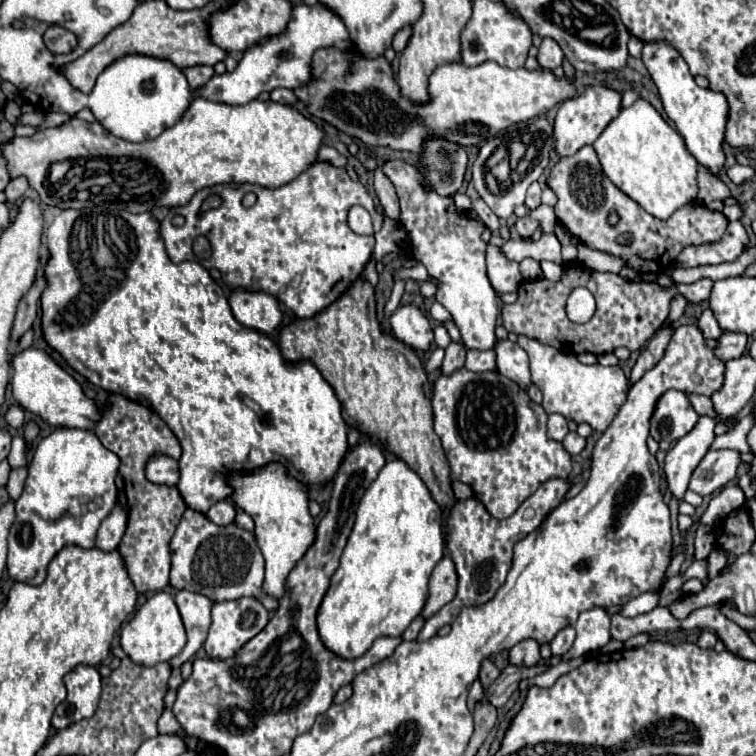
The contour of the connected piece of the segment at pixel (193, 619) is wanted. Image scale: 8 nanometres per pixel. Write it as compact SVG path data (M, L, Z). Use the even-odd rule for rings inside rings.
M179 591L175 597L175 603L179 611L183 611L183 623L187 629L187 645L185 649L173 657L169 663L173 669L179 669L185 661L189 661L195 651L199 651L207 639L209 627L211 627L211 607L213 601L209 601L201 593L191 591Z

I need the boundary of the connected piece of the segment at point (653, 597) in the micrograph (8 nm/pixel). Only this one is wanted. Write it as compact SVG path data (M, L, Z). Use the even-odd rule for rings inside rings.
M643 593L641 597L635 597L627 605L623 605L621 615L623 617L637 617L637 615L653 611L657 607L657 603L659 603L659 593Z

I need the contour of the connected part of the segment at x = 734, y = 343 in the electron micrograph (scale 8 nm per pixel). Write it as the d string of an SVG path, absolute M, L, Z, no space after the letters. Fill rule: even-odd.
M723 333L719 337L719 347L715 349L717 357L721 361L729 361L735 357L741 357L747 347L747 335L745 333Z

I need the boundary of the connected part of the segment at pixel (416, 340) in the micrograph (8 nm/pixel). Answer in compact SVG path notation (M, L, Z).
M401 305L389 317L391 331L397 339L413 349L427 351L433 341L433 327L417 305Z

